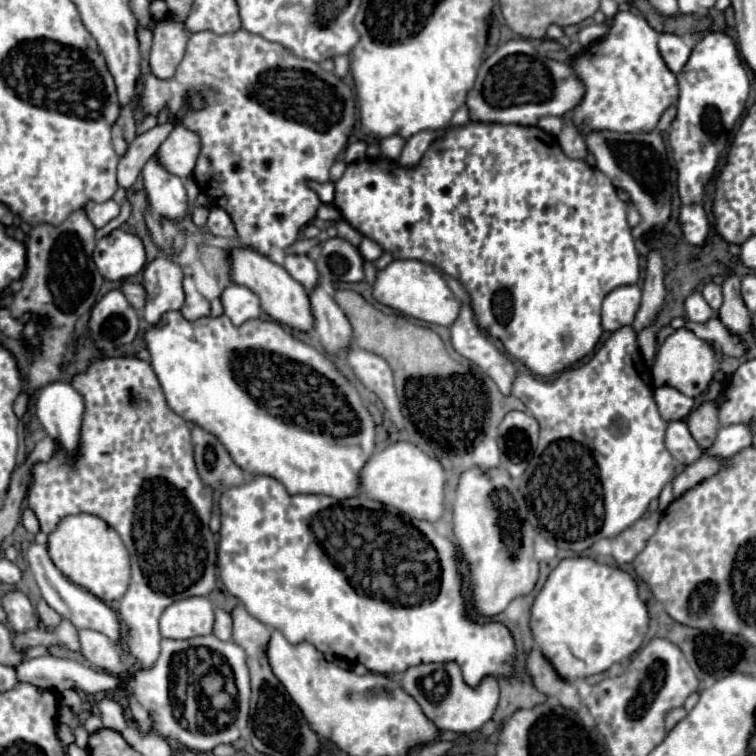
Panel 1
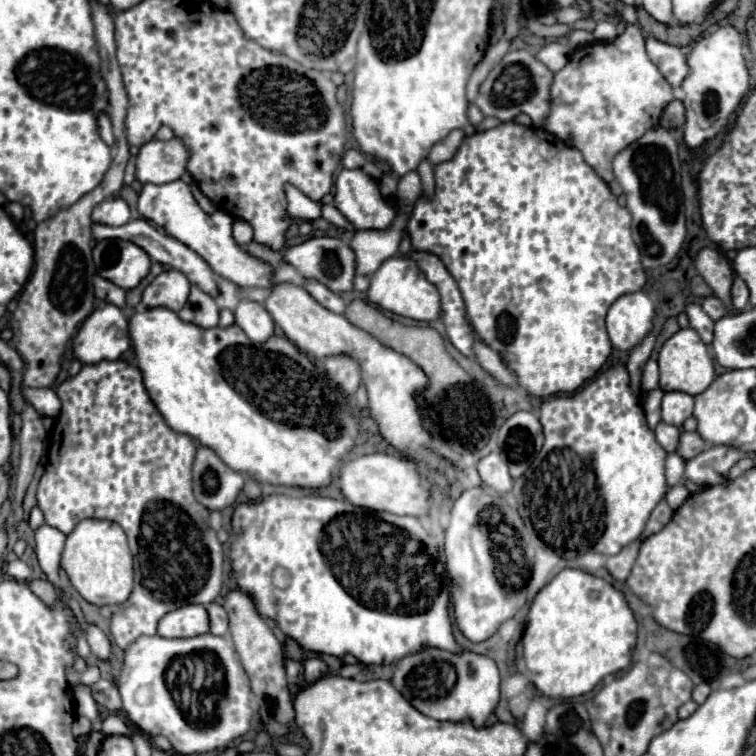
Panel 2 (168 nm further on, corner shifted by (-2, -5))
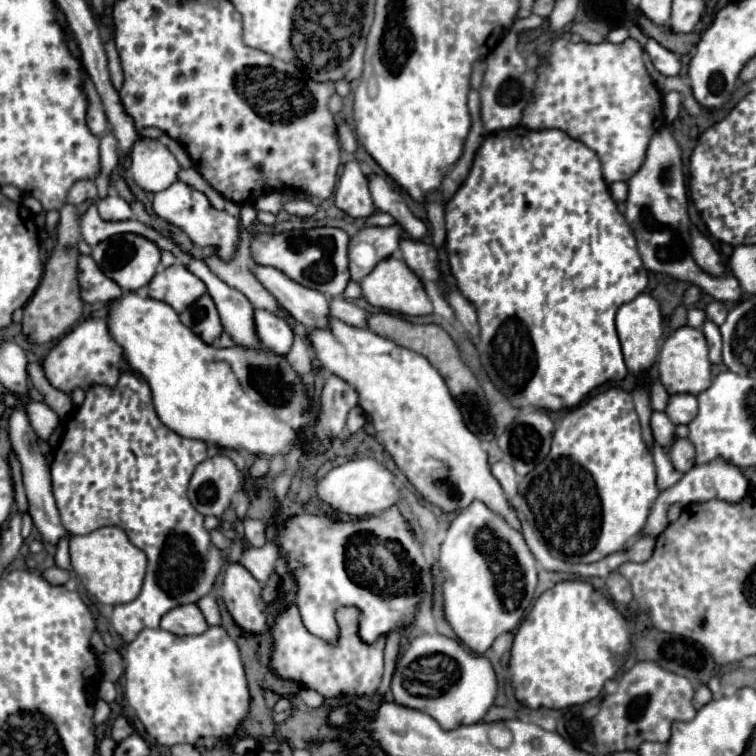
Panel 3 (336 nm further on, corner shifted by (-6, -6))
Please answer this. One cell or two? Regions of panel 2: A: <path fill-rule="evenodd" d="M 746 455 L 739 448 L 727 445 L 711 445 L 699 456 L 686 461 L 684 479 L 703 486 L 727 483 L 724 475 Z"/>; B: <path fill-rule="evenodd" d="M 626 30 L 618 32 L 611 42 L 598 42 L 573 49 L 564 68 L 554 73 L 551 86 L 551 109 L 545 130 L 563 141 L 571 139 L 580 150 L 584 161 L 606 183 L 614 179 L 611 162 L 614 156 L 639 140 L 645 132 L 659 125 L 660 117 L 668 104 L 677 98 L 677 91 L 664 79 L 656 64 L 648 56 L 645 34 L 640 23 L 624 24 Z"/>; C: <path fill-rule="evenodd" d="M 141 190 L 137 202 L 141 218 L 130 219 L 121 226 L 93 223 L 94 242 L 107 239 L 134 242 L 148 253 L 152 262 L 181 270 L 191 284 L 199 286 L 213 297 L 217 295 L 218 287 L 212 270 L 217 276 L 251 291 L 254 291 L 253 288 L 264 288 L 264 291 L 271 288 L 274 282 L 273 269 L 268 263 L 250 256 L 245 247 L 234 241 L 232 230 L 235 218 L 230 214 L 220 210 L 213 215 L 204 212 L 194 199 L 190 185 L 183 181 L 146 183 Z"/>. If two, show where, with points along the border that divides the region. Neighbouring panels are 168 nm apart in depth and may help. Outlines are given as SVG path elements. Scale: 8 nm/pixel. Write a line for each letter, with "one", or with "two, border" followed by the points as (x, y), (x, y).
A: one
B: one
C: two, border (141, 217), (185, 243), (212, 269)

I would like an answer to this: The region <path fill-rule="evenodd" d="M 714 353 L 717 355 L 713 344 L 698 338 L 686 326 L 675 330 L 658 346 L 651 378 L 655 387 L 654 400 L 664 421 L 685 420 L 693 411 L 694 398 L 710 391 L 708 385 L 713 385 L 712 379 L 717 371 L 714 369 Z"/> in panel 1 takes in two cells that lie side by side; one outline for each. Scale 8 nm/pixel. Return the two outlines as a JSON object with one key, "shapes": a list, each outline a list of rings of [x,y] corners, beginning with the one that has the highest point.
{"shapes":[[[[686,326],[675,330],[657,348],[655,361],[651,366],[653,387],[674,387],[674,389],[681,391],[683,395],[693,398],[710,391],[708,385],[713,385],[712,379],[717,371],[717,368],[714,369],[714,353],[717,355],[713,344],[698,338]]],[[[669,386],[655,388],[654,400],[660,416],[667,422],[685,420],[695,403],[693,397],[683,395],[678,389]]]]}

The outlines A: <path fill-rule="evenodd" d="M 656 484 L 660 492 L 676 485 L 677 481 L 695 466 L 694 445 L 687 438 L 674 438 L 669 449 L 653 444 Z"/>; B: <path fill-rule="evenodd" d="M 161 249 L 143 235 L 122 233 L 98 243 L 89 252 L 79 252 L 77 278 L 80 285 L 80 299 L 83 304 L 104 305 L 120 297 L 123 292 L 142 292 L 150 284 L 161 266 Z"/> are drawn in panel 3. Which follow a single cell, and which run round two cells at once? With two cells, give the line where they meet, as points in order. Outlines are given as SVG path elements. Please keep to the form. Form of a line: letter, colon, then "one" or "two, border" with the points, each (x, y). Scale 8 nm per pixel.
A: two, border (666, 449), (669, 461), (682, 474)
B: two, border (89, 252), (95, 264), (123, 291)

